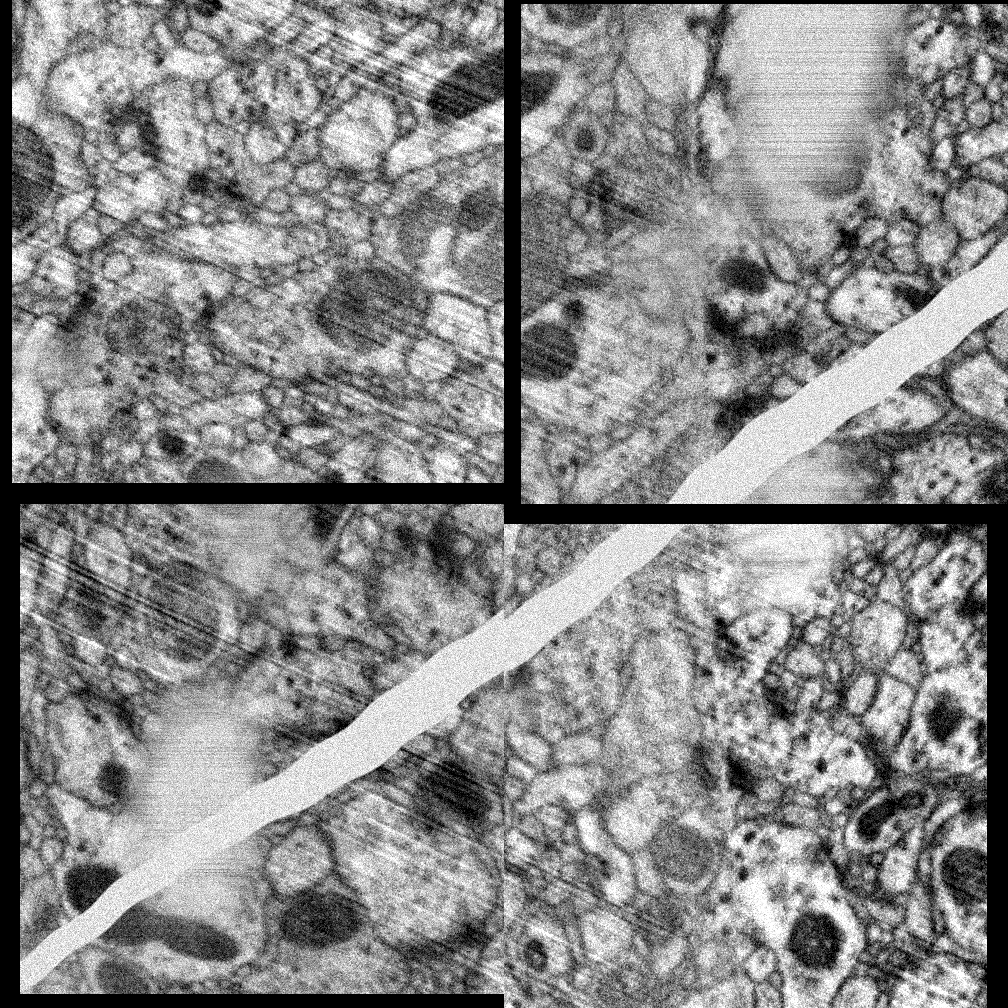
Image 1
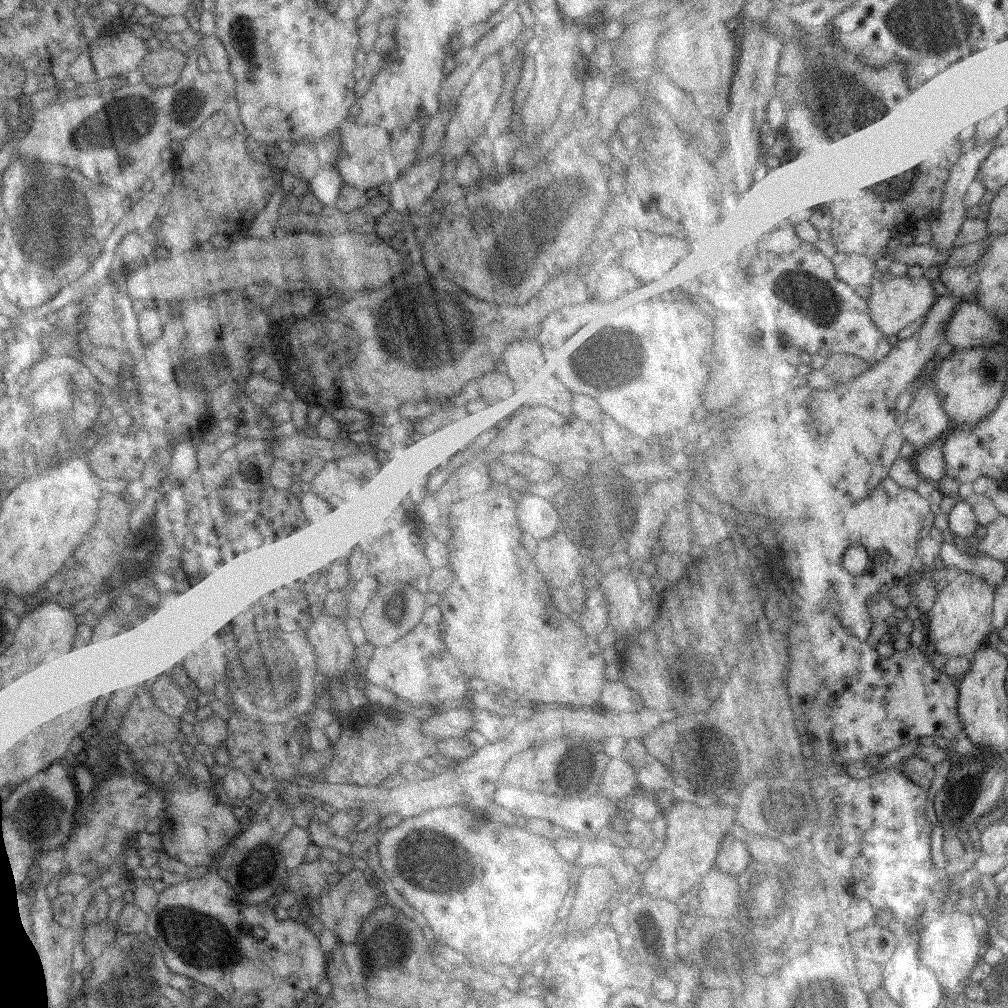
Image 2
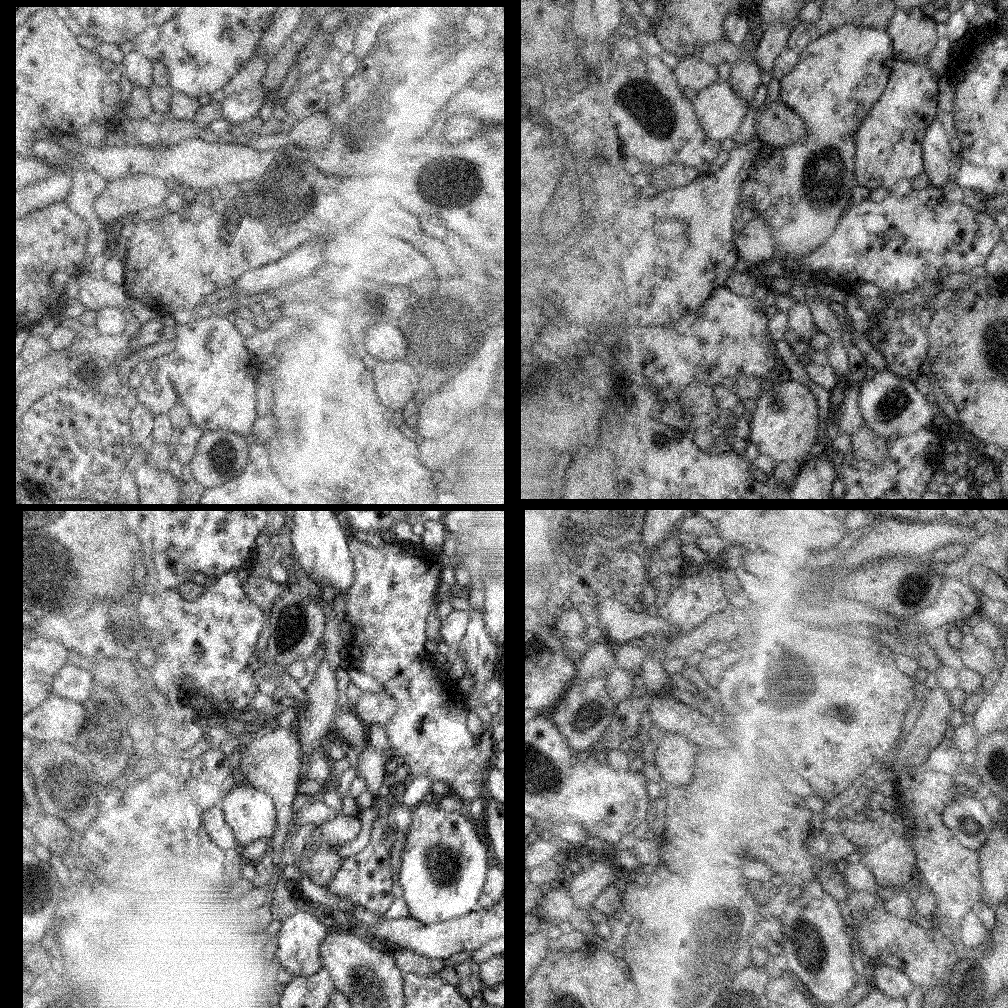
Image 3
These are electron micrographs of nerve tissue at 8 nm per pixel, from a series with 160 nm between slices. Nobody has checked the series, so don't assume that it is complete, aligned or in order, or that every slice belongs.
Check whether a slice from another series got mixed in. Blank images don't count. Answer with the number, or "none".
none

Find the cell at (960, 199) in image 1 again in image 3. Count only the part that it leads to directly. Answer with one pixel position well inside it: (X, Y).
(857, 0)

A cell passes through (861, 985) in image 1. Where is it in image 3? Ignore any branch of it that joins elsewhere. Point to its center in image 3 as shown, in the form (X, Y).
(273, 763)

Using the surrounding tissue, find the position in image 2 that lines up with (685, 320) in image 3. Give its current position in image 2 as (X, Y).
(852, 521)

